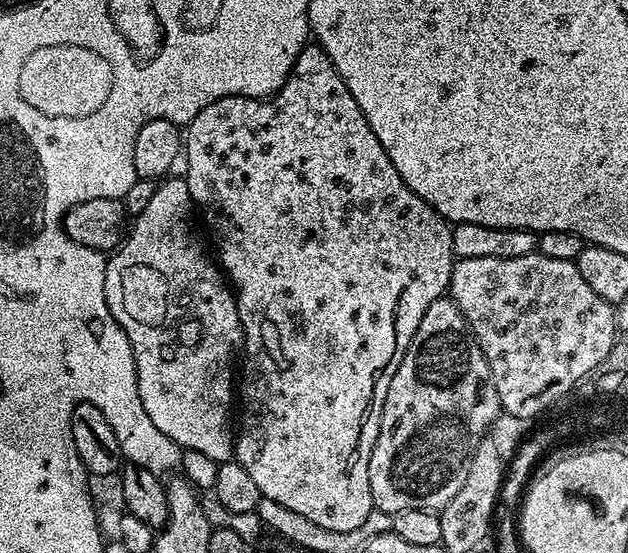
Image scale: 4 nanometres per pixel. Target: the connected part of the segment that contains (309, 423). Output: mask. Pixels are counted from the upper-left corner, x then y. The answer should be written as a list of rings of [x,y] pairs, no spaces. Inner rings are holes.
[[[308,46],[304,48],[303,53],[297,58],[292,75],[283,87],[270,98],[256,98],[253,96],[226,96],[217,102],[213,102],[205,110],[201,110],[197,114],[197,118],[193,118],[190,124],[185,128],[185,163],[187,172],[185,179],[191,198],[196,209],[203,211],[203,216],[207,219],[207,224],[211,227],[211,232],[215,235],[215,240],[219,243],[219,256],[217,252],[217,260],[221,265],[222,271],[229,277],[230,283],[233,285],[235,299],[239,305],[239,317],[243,323],[243,346],[241,349],[241,383],[237,388],[237,396],[241,401],[243,399],[243,408],[247,413],[243,416],[243,425],[238,425],[237,435],[233,440],[233,456],[234,459],[241,465],[245,466],[246,472],[253,478],[253,482],[257,482],[257,490],[260,497],[272,499],[274,503],[279,503],[285,506],[288,510],[293,510],[296,514],[301,514],[304,518],[309,518],[310,522],[316,523],[317,526],[324,527],[325,530],[333,531],[353,531],[365,523],[369,517],[373,505],[371,503],[371,491],[369,490],[369,458],[373,454],[373,446],[377,442],[377,438],[369,438],[363,446],[363,454],[357,456],[357,436],[361,436],[361,412],[365,408],[371,384],[373,384],[373,374],[377,372],[377,368],[383,366],[383,362],[389,358],[389,352],[393,348],[393,338],[391,332],[387,332],[381,340],[385,340],[385,344],[381,342],[381,346],[385,346],[385,350],[379,350],[377,354],[377,328],[379,324],[383,324],[383,328],[391,328],[391,324],[415,324],[421,326],[421,318],[425,314],[425,310],[429,310],[429,306],[433,306],[433,302],[444,299],[445,293],[451,286],[451,265],[455,263],[457,257],[455,251],[451,249],[451,230],[452,225],[444,220],[443,216],[436,208],[430,208],[428,204],[418,194],[413,191],[408,184],[401,178],[401,174],[397,174],[397,170],[393,166],[393,162],[389,158],[389,154],[385,150],[385,146],[381,144],[377,138],[377,134],[373,134],[373,130],[369,126],[369,122],[365,118],[365,114],[361,110],[361,106],[357,106],[357,98],[353,98],[353,94],[349,94],[349,86],[345,86],[345,82],[341,78],[341,74],[337,74],[337,70],[333,66],[333,62],[323,53],[323,49],[318,46]]]

